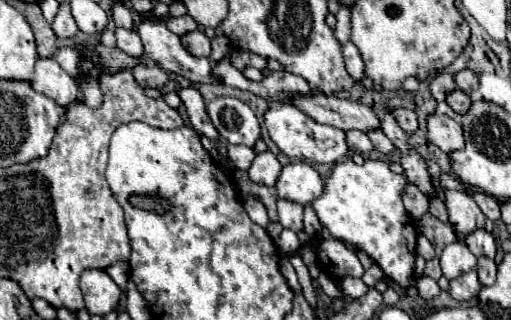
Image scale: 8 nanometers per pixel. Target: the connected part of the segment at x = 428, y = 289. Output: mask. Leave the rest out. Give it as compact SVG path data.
M420 277L418 279L418 295L422 299L426 299L426 301L434 299L434 297L438 297L438 293L440 293L440 287L434 279L430 279L430 277Z

